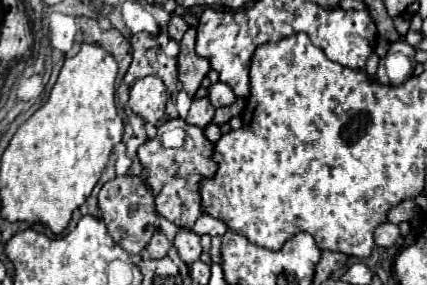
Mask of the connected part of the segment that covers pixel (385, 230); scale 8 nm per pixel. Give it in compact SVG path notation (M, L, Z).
M382 223L382 225L376 227L376 231L374 231L374 241L376 241L378 247L388 249L388 247L392 247L392 245L396 243L398 235L400 235L398 225L394 225L394 223Z

